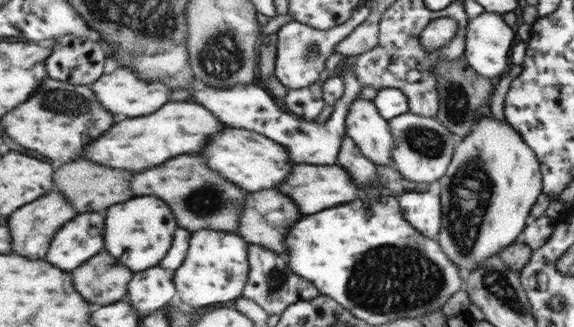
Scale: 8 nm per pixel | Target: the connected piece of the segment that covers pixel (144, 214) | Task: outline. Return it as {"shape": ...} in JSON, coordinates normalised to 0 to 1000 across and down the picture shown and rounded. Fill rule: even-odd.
{"shape":[[[237,602],[188,639],[185,670],[185,761],[233,829],[279,810],[300,755],[303,713],[312,700],[300,639],[275,602]]]}

